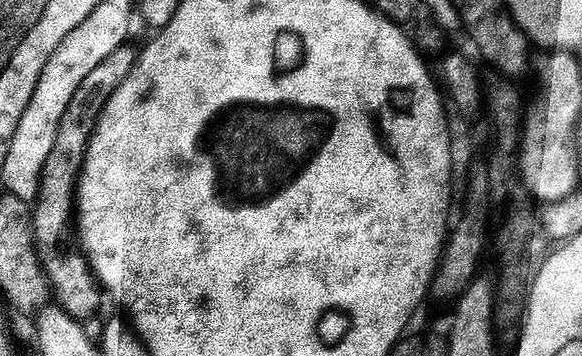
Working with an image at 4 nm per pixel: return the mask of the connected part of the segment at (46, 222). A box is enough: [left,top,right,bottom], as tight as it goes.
[33,43,138,315]

